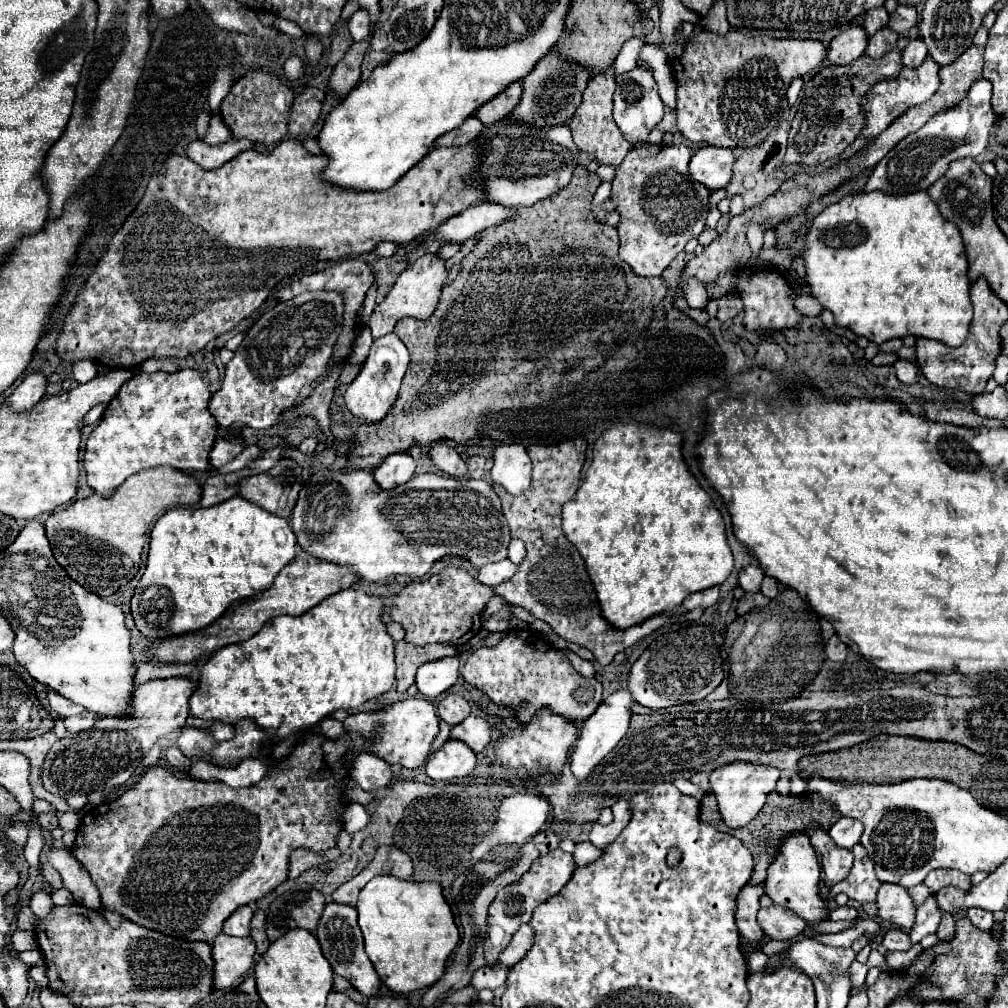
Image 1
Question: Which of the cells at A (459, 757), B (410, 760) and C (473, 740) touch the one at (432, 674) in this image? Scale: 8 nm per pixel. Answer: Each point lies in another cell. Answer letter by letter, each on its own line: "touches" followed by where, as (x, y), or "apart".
A: apart
B: touches (425, 697)
C: apart

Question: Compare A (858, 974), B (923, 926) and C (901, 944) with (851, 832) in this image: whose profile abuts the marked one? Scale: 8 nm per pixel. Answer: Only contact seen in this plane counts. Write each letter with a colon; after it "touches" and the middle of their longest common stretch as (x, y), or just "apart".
A: apart
B: apart
C: apart

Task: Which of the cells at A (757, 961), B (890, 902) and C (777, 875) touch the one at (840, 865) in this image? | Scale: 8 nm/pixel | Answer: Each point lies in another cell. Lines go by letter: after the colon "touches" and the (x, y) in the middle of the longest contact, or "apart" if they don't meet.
A: apart
B: apart
C: touches (818, 861)

